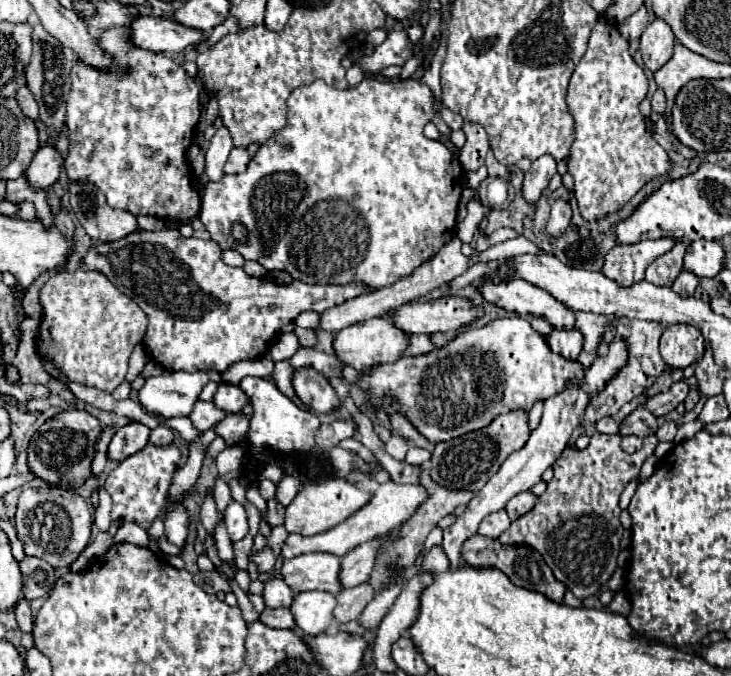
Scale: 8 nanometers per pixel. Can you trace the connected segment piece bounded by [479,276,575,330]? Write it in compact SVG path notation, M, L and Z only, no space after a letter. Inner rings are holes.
M485 276L479 284L485 300L501 306L519 316L531 314L545 318L555 330L573 330L575 328L575 312L555 300L547 290L535 288L525 280L511 280L503 284L495 284L491 276Z

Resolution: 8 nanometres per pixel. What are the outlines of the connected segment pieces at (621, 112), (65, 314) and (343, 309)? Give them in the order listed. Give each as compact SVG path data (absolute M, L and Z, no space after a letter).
M599 18L591 32L589 48L581 58L581 62L577 64L567 90L569 114L575 120L575 128L573 128L575 138L571 144L567 170L575 180L577 206L587 222L597 222L607 214L621 210L647 182L669 174L673 168L669 154L647 132L645 116L639 112L639 104L645 100L647 88L649 88L649 80L643 68L637 66L637 62L631 58L629 42L621 36L615 24L609 24L607 20Z
M59 272L41 288L43 322L37 338L41 358L53 358L71 380L113 392L127 374L127 360L147 330L145 312L101 272Z
M455 236L451 242L447 242L433 258L429 258L427 262L423 262L419 268L415 268L409 276L401 276L397 282L393 282L391 286L383 286L383 288L377 288L377 290L371 290L371 292L365 292L361 296L355 296L353 300L347 300L335 308L329 308L327 312L321 314L321 328L327 330L327 332L339 332L351 324L357 324L357 322L365 322L369 318L375 318L375 316L383 316L383 314L389 314L393 310L397 310L399 306L407 304L407 302L413 302L421 296L425 296L427 292L451 282L453 278L461 276L465 270L469 268L469 260L461 254L461 240Z

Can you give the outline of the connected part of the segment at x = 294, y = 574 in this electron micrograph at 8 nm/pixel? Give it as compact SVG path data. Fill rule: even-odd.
M307 552L293 560L287 560L281 568L281 576L293 592L323 590L337 596L343 586L339 580L341 558L329 552Z

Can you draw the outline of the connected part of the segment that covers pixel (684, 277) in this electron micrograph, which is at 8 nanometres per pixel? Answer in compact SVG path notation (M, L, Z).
M683 270L683 272L677 276L677 280L675 280L675 284L673 284L673 290L675 290L679 296L693 296L697 284L699 284L697 276L695 276L693 272L689 272L689 270Z

